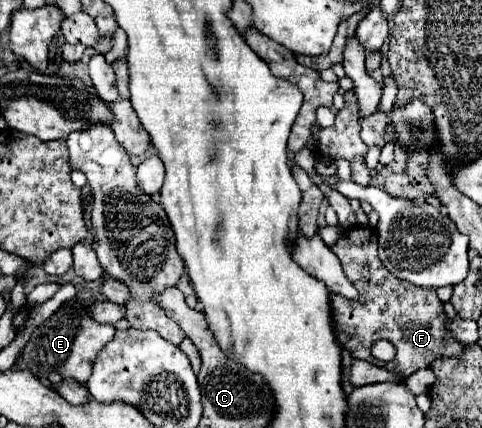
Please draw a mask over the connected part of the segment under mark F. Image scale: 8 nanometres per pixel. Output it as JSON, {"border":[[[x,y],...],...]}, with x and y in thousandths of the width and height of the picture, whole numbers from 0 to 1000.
{"border":[[[768,530],[714,535],[701,568],[689,577],[714,624],[718,647],[747,680],[743,703],[714,699],[710,689],[689,689],[693,764],[710,811],[718,811],[739,839],[788,853],[768,815],[780,797],[801,792],[822,811],[822,834],[805,848],[793,843],[793,857],[834,871],[834,881],[851,881],[859,867],[892,857],[909,834],[954,834],[967,811],[925,764],[929,741],[921,731],[921,708],[909,699],[905,680],[859,671],[855,661],[805,638],[793,624],[780,582],[780,544]]]}

